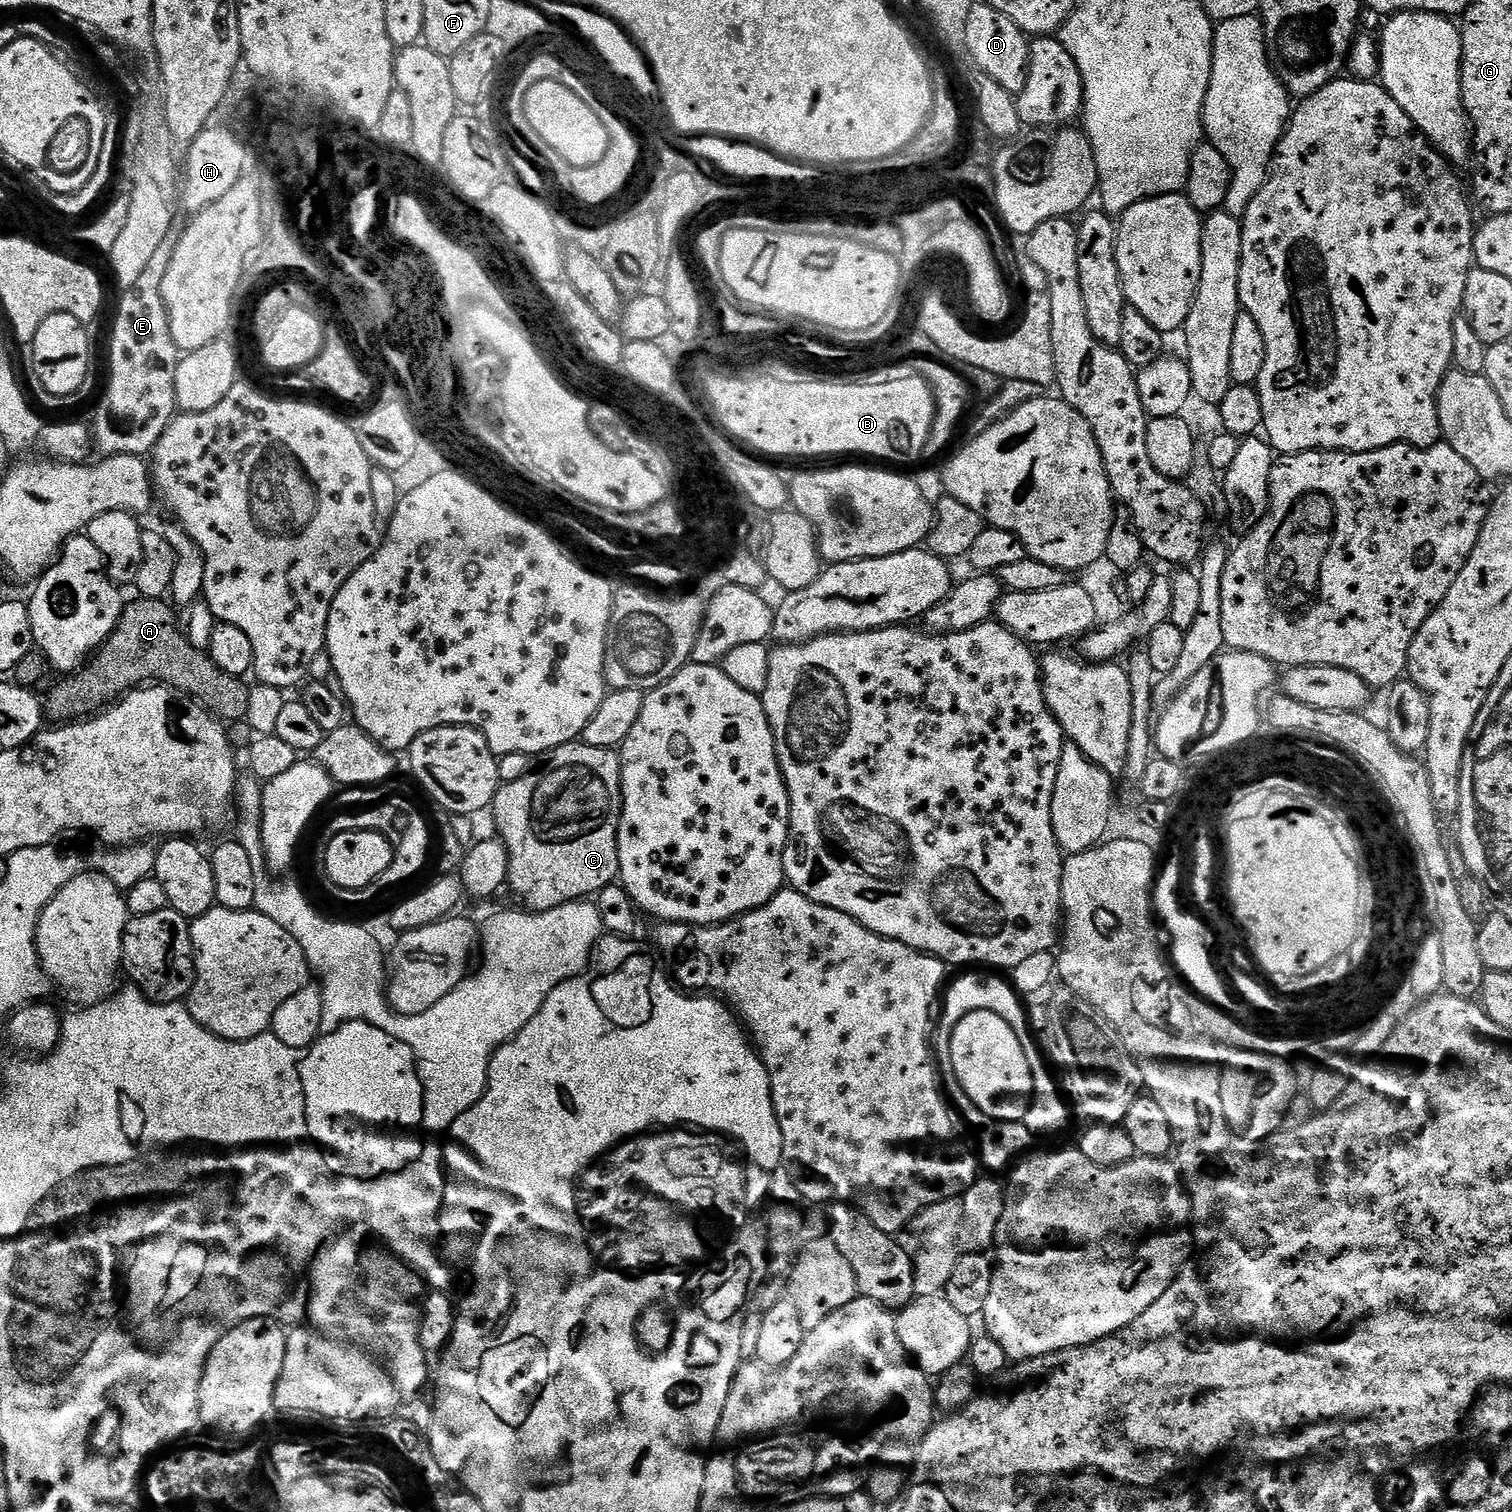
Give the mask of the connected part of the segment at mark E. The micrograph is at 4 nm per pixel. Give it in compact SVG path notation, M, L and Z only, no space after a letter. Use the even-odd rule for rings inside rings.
M172 234L162 238L162 244L158 246L158 250L154 250L154 255L151 256L146 270L142 270L138 282L123 289L124 297L116 308L116 321L112 324L112 369L108 372L108 389L100 400L100 409L97 410L96 417L90 420L95 451L100 451L104 456L143 457L151 453L158 438L162 438L168 423L177 415L174 378L182 352L172 337L170 318L162 294L162 280L166 276L167 267L170 266L176 241L177 237Z

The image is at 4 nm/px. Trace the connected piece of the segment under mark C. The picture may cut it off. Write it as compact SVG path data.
M573 742L558 746L547 757L545 772L533 770L518 778L518 782L501 783L492 800L490 815L496 819L498 839L508 851L508 883L525 909L545 912L575 900L595 897L608 884L617 883L618 826L620 825L619 751Z

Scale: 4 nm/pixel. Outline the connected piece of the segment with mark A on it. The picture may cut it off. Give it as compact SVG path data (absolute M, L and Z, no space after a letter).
M136 598L136 601L125 603L124 612L116 623L116 629L108 635L107 640L96 649L94 655L85 663L84 667L65 675L45 694L43 699L44 715L47 721L62 725L71 724L77 720L97 715L108 705L116 703L125 692L139 688L145 682L156 681L185 696L200 701L217 720L243 721L247 714L250 701L249 685L234 674L226 674L226 670L218 670L215 662L208 657L207 651L195 649L188 641L187 635L182 631L182 624L176 621L177 609L167 599L145 600Z

